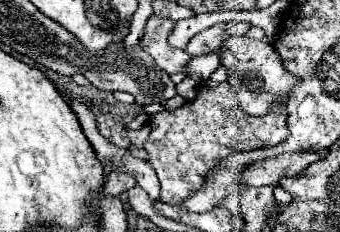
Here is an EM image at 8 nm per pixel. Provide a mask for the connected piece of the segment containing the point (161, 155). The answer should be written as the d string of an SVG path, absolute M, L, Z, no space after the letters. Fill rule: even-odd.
M208 80L198 88L198 96L172 112L158 112L152 116L154 130L150 132L144 150L148 152L148 162L156 170L162 192L160 198L166 204L182 204L190 192L202 186L202 180L230 152L244 152L256 148L276 146L288 136L286 128L286 108L272 108L266 116L250 116L238 110L230 84Z

